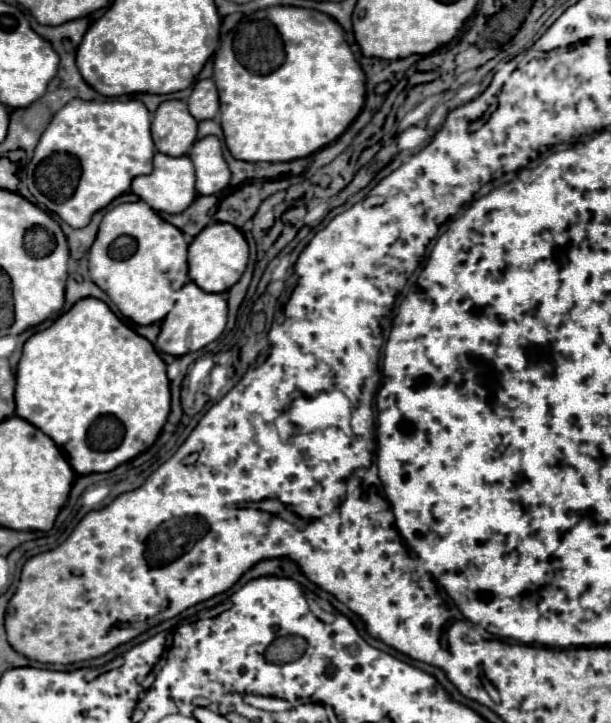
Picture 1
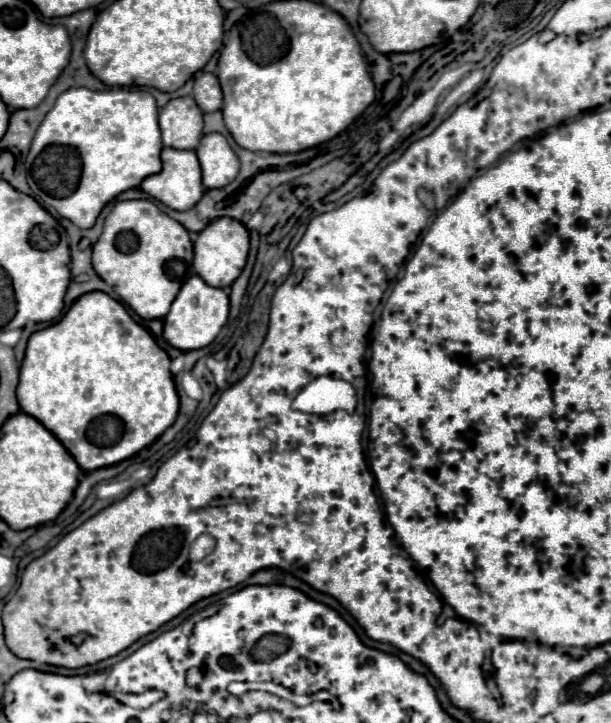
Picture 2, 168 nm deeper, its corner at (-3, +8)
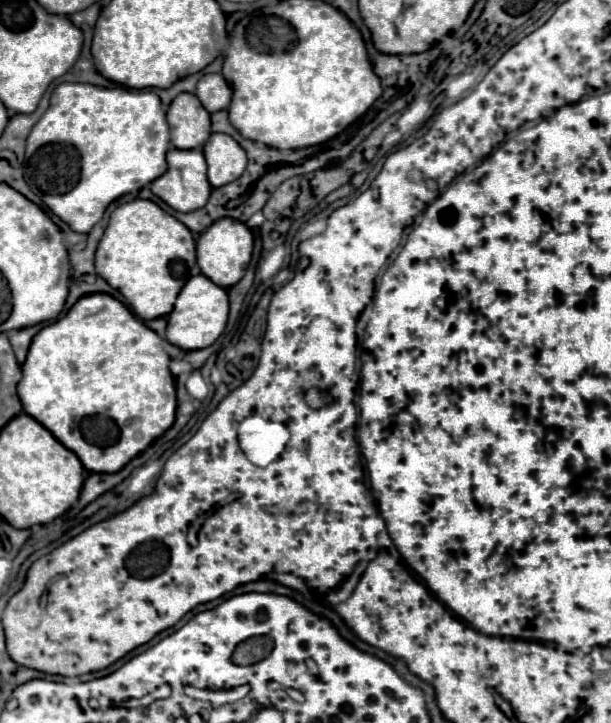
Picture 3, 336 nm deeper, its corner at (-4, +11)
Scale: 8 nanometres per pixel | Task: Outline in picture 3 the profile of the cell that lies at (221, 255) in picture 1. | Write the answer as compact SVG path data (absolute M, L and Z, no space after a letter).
M233 218L215 220L205 232L199 234L197 240L197 264L201 268L201 274L221 288L231 288L243 278L245 268L251 260L251 252L253 252L253 236L249 232L249 227Z

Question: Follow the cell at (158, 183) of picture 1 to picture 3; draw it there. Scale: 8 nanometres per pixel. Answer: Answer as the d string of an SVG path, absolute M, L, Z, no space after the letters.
M177 148L169 150L167 172L151 182L151 192L179 212L193 212L197 208L203 208L205 200L209 198L211 184L207 182L207 168L201 150L177 150Z

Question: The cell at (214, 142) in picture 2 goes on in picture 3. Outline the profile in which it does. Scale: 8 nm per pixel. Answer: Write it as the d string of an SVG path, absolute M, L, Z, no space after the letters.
M211 134L203 144L203 154L209 166L207 178L213 188L237 180L247 166L245 150L227 134Z

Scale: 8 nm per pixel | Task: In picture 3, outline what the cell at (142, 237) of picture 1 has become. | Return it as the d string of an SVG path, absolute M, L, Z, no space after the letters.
M131 200L113 210L111 220L95 254L97 274L119 290L133 312L143 320L167 316L173 310L179 290L193 274L197 274L195 242L179 220L161 210L151 200Z

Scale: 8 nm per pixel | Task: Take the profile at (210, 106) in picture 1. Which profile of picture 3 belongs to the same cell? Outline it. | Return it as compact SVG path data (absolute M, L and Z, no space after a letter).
M205 74L197 82L195 96L201 100L207 112L219 112L231 102L231 88L221 74Z

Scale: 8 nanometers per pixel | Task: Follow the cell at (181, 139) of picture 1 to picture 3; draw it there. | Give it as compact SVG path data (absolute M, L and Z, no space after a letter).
M189 92L179 94L171 102L167 110L167 122L171 126L171 146L181 150L199 148L211 134L209 112L205 112L197 96Z

